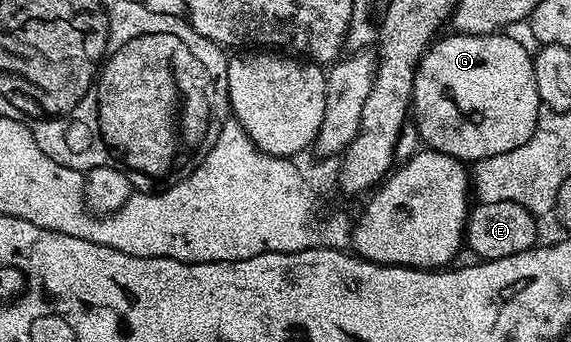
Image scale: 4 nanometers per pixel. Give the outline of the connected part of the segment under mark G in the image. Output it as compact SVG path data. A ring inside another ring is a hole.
M453 32L450 35L450 38L438 37L413 71L411 118L420 141L428 149L460 158L466 164L476 164L483 158L499 156L503 152L511 152L511 148L519 148L519 144L527 144L527 140L531 140L531 132L535 132L537 118L543 109L539 100L539 88L535 88L533 55L527 52L527 48L511 40L505 32Z

